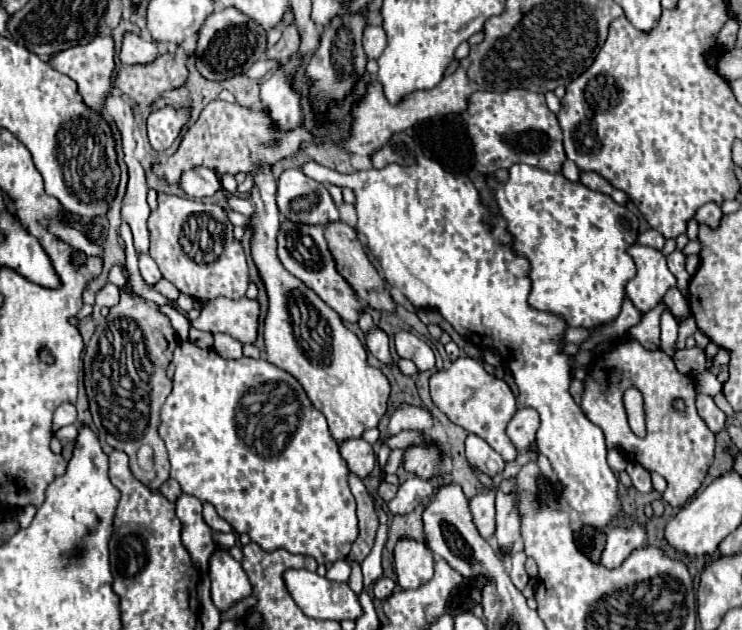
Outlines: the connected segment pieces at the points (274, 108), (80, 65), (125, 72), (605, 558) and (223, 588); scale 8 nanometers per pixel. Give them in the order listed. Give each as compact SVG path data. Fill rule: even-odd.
M299 57L291 63L279 67L263 85L261 85L261 103L263 109L269 113L269 119L273 119L273 125L281 131L291 131L301 121L301 105L299 95L289 85L291 71L301 65Z
M99 35L95 37L87 47L71 47L67 51L61 51L57 53L53 59L51 59L51 65L69 75L77 85L79 85L79 93L83 95L83 101L85 105L89 105L91 109L97 109L97 107L103 107L105 103L105 97L113 91L113 85L111 85L111 75L115 71L115 47L113 47L113 39L109 35Z
M179 45L175 51L161 53L153 63L133 67L121 65L113 83L135 103L151 105L167 89L181 87L187 81L185 57L187 53Z
M633 521L629 527L623 525L613 527L607 533L607 545L601 553L599 563L607 569L615 569L631 555L633 549L639 549L645 543L647 543L647 531L637 521Z
M213 551L209 557L209 577L213 603L219 611L229 609L235 601L251 595L251 583L241 563L225 551Z

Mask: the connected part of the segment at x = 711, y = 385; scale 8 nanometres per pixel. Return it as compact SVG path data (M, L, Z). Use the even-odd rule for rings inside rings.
M707 370L698 375L695 382L697 391L712 397L723 388L723 385L717 380L717 377Z

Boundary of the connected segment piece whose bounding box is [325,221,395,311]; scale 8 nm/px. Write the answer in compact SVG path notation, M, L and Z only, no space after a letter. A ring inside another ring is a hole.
M335 221L335 223L329 223L325 225L325 239L329 243L329 249L335 257L335 263L337 263L337 271L351 283L351 287L355 289L357 297L365 303L369 303L373 309L377 311L395 311L395 301L391 299L389 295L389 289L387 289L387 283L385 279L377 273L377 269L371 265L369 257L367 257L367 251L365 251L365 245L359 241L357 237L357 231L353 227L349 227L347 223L343 221Z

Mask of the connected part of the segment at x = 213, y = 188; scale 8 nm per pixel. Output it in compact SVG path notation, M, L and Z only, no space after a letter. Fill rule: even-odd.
M195 167L189 169L181 175L179 179L179 187L181 191L185 191L189 197L211 197L219 191L221 183L215 177L215 171L209 167Z

